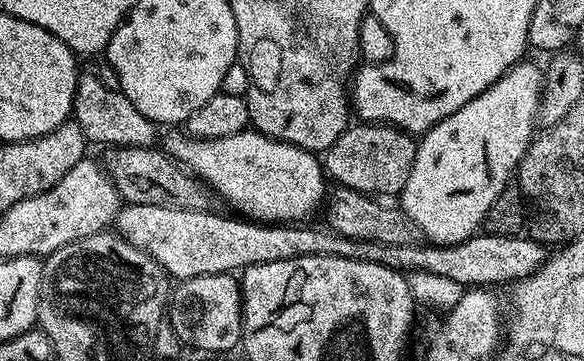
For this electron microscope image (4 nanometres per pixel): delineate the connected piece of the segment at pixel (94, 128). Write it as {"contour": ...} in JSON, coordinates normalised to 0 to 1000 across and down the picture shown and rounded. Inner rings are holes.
{"contour":[[[135,208],[123,332],[137,349],[137,360],[144,360],[147,385],[156,402],[182,399],[183,413],[253,410],[265,396],[264,335],[247,327],[247,316],[240,316],[240,305],[233,305],[226,283],[219,283],[209,252],[195,238],[187,244],[168,211]]]}

